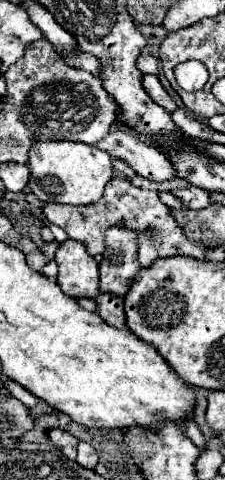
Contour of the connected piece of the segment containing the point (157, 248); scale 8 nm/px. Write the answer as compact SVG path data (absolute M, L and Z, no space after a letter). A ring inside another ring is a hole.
M114 177L108 181L104 187L104 199L90 203L90 205L58 205L58 203L48 203L44 209L44 217L62 227L70 239L80 241L90 255L98 255L104 251L104 233L106 227L112 227L116 223L124 223L128 229L132 229L138 235L138 261L142 267L150 267L150 261L162 259L162 257L172 257L172 255L188 255L194 259L204 259L204 251L200 245L192 245L184 233L180 233L180 227L172 217L168 217L168 207L160 203L156 191L146 191L130 185L128 179Z

